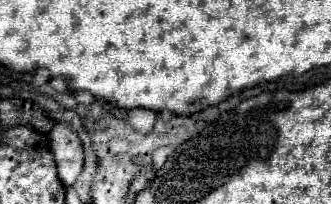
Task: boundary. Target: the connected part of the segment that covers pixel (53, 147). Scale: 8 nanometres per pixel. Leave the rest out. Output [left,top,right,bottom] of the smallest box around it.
[50,124,82,186]

